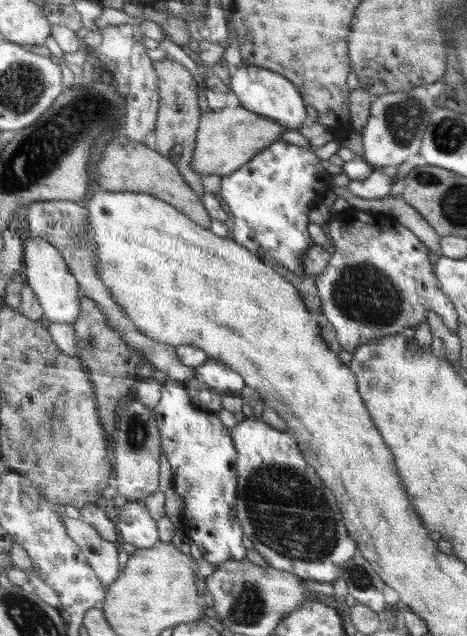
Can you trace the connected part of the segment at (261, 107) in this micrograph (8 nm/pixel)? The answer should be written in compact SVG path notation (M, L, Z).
M241 64L235 69L229 70L225 78L230 89L235 93L244 109L261 114L279 122L286 129L299 129L305 115L302 94L299 87L295 87L289 78L275 70L265 69L258 65Z

